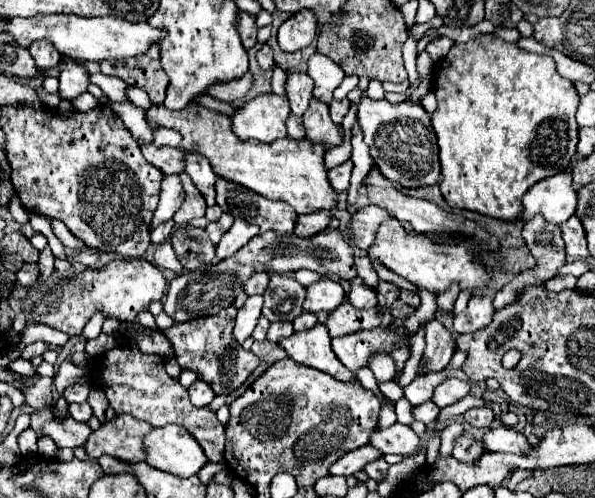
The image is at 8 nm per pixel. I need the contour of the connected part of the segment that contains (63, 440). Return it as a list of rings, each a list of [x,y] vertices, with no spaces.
[[[70,417],[64,421],[52,419],[52,421],[42,425],[42,435],[50,437],[56,443],[56,447],[60,447],[60,449],[62,447],[74,449],[74,447],[84,445],[90,433],[92,433],[92,429],[88,423],[78,423]]]

